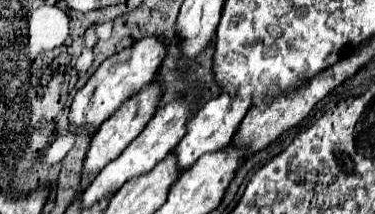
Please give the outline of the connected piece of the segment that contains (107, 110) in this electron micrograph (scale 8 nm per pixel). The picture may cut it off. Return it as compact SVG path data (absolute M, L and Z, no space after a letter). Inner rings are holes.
M145 37L137 41L133 47L105 59L105 63L101 63L101 67L77 91L69 111L69 125L83 127L95 133L113 115L113 111L117 111L125 101L129 101L129 97L137 95L137 91L141 91L147 83L153 81L155 71L163 57L165 57L165 49L161 41L157 41L157 37Z

